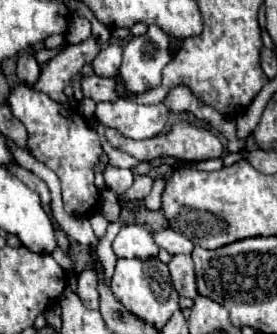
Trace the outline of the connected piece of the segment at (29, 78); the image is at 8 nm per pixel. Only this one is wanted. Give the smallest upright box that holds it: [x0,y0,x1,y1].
[16,52,40,86]

